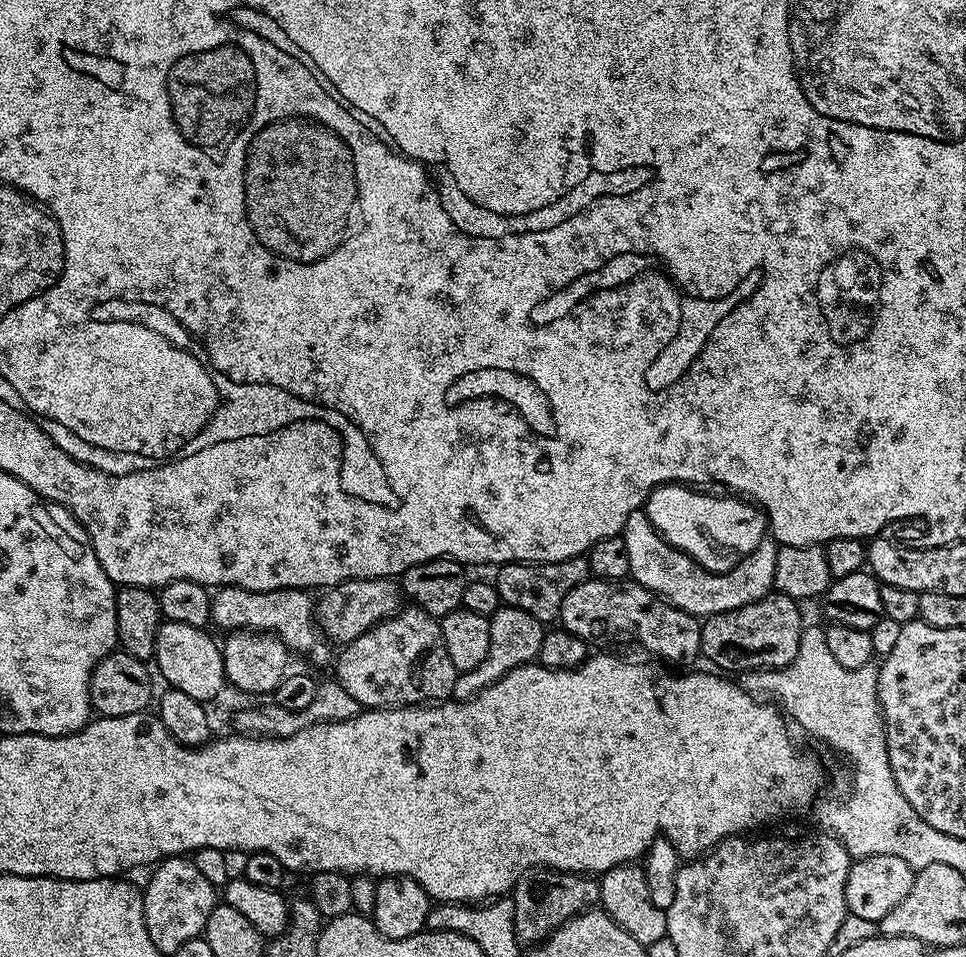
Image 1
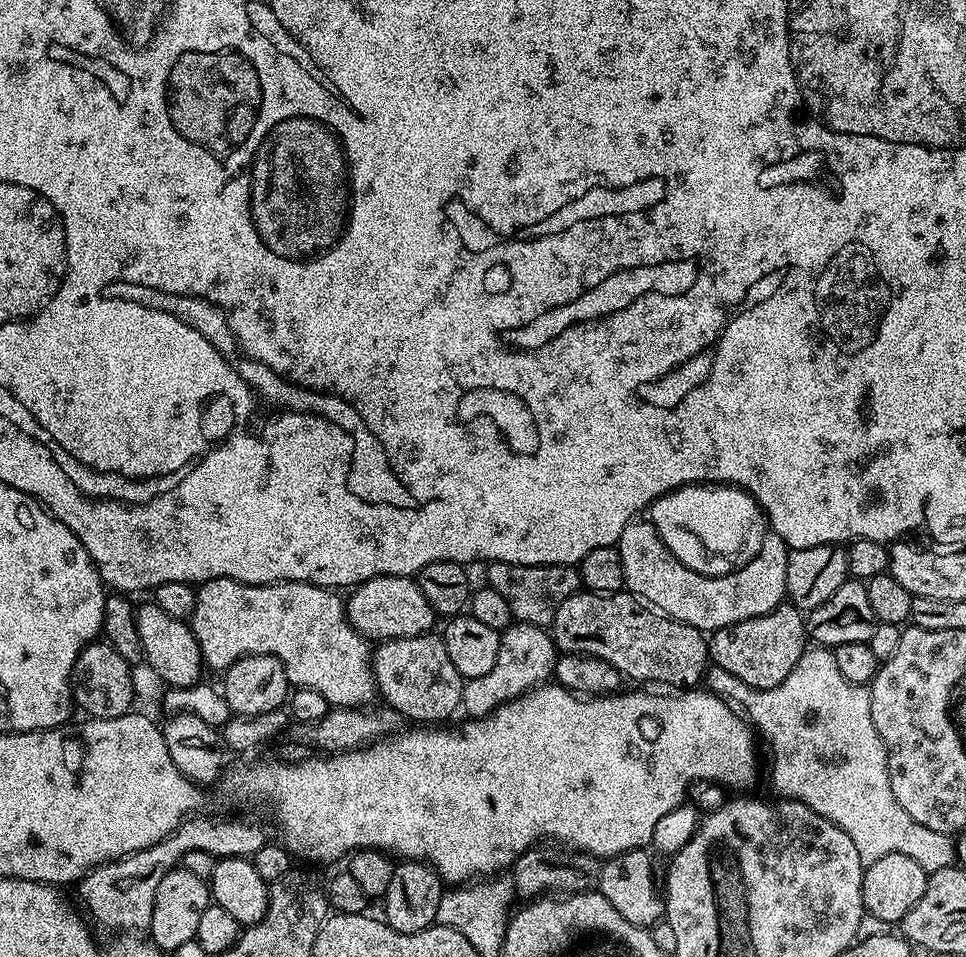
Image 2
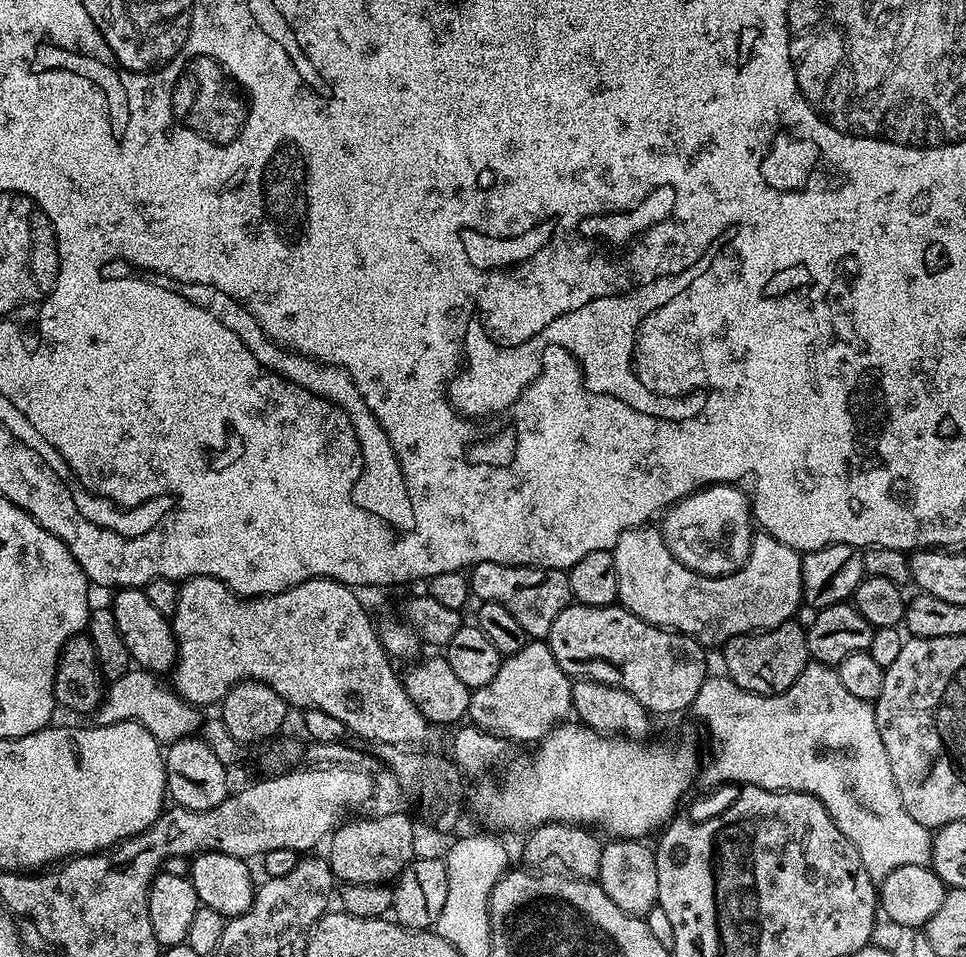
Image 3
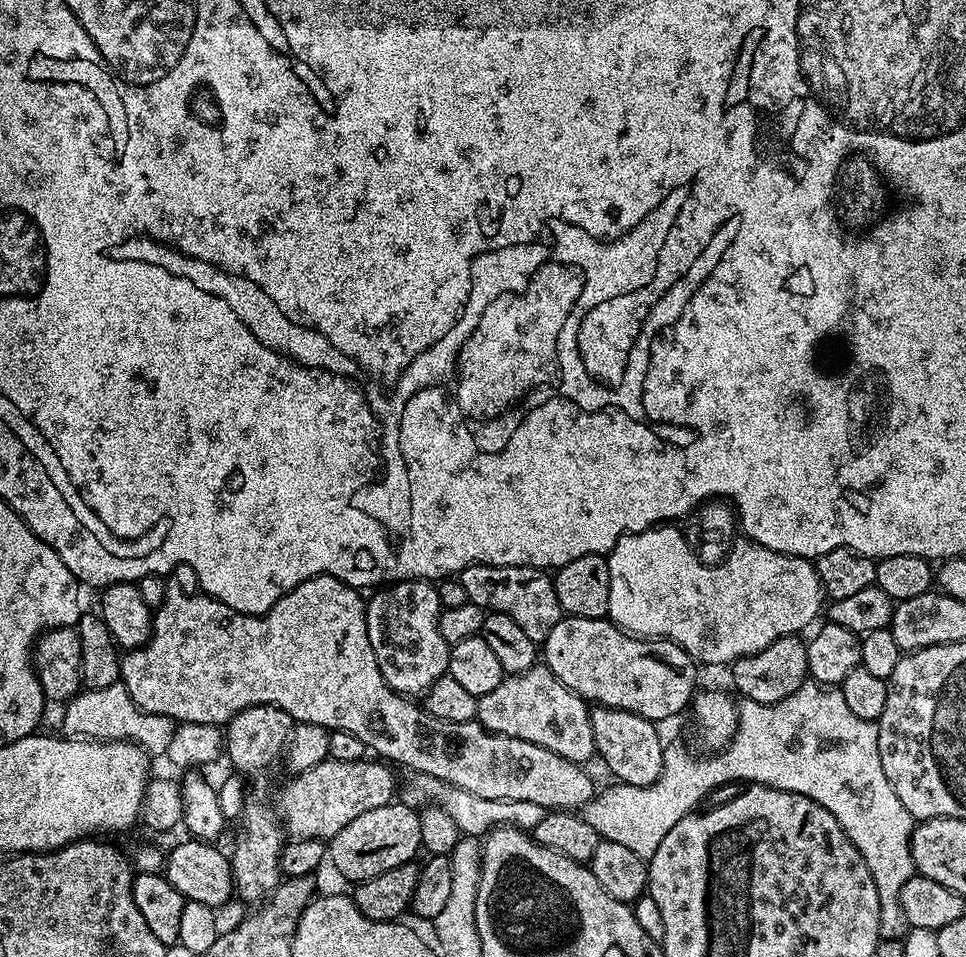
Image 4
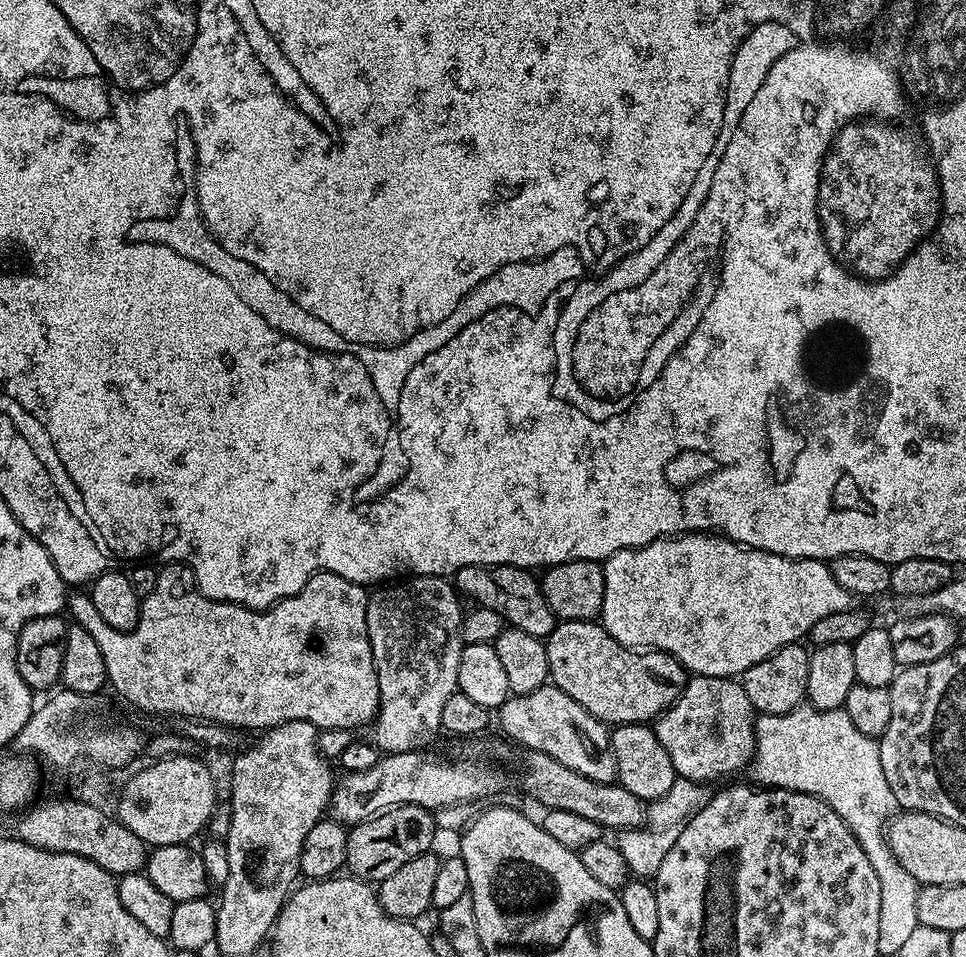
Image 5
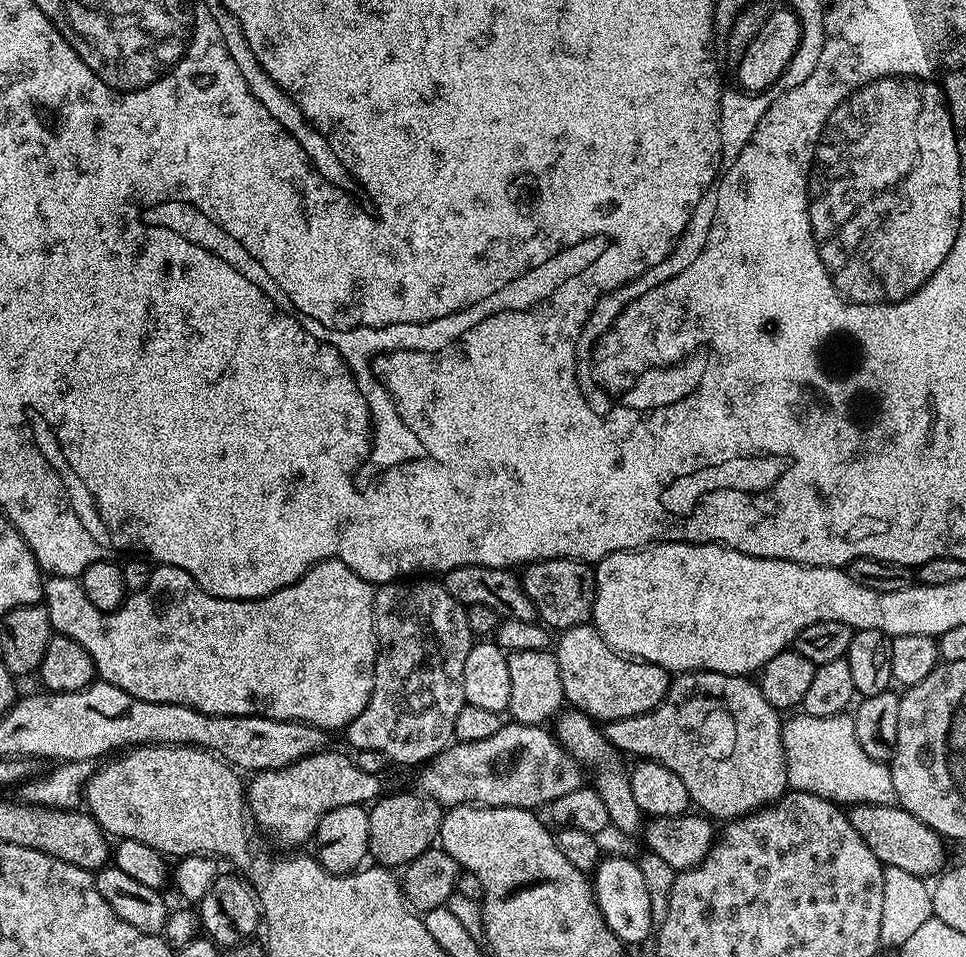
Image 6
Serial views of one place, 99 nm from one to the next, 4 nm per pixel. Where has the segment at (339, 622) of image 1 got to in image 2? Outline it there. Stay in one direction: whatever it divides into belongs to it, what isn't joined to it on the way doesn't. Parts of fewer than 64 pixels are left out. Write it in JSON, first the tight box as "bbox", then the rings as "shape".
{"bbox":[346,576,438,642],"shape":[[[379,576],[355,585],[346,600],[346,611],[350,626],[359,636],[369,642],[383,642],[410,638],[411,636],[427,636],[433,631],[432,623],[438,620],[436,612],[426,602],[426,594],[416,585],[410,576]]]}

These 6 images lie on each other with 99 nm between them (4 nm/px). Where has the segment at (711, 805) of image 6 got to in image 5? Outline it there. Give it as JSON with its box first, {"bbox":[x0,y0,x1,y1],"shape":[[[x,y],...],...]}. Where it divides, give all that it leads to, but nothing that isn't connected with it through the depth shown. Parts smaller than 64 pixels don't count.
{"bbox":[654,675,757,785],"shape":[[[693,675],[683,694],[655,721],[654,731],[666,754],[670,754],[670,762],[674,762],[674,770],[679,779],[711,785],[712,780],[732,776],[739,768],[747,769],[751,765],[752,756],[756,752],[757,715],[750,698],[746,698],[746,690],[739,679],[730,676]]]}

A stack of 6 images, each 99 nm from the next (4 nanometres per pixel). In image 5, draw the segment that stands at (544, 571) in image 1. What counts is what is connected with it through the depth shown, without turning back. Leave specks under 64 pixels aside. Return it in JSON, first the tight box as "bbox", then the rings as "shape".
{"bbox":[454,564,558,638],"shape":[[[509,564],[466,566],[455,572],[454,584],[461,593],[474,598],[479,607],[498,610],[504,621],[518,630],[526,630],[526,634],[546,638],[556,628],[558,621],[554,610],[546,606],[539,579],[527,568],[515,568]]]}

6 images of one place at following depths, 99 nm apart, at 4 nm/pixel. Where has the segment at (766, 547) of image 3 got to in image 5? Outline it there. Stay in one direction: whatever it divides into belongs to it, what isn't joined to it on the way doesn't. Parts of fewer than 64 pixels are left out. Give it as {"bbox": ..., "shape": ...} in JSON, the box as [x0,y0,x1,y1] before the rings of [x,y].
{"bbox":[599,534,854,677],"shape":[[[681,534],[670,536],[663,540],[650,542],[645,548],[627,548],[621,552],[615,552],[607,560],[603,561],[603,565],[604,577],[606,578],[606,594],[602,598],[602,610],[600,611],[599,619],[602,621],[604,629],[619,644],[627,648],[655,650],[670,654],[681,666],[688,669],[689,673],[697,676],[739,677],[747,668],[762,662],[762,658],[774,654],[779,648],[784,648],[787,644],[803,641],[811,633],[814,622],[819,622],[822,618],[826,618],[826,614],[838,614],[842,610],[853,607],[854,604],[854,597],[846,590],[842,590],[842,586],[838,586],[838,582],[834,582],[834,574],[825,561],[791,560],[778,554],[761,552],[755,548],[745,548],[720,534]]]}

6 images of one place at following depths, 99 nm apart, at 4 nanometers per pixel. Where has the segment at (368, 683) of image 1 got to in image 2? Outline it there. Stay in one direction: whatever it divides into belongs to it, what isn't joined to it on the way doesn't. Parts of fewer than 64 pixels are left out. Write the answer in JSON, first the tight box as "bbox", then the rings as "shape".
{"bbox":[372,634,462,726],"shape":[[[429,634],[427,636],[411,636],[410,638],[398,638],[397,640],[386,640],[379,645],[380,649],[375,649],[374,655],[372,657],[372,670],[376,674],[376,690],[379,696],[379,699],[382,701],[385,700],[388,703],[387,707],[391,711],[397,712],[401,718],[405,721],[407,720],[416,720],[412,722],[419,722],[424,726],[432,726],[437,722],[444,722],[444,719],[451,714],[455,708],[459,709],[461,707],[460,703],[460,693],[462,691],[461,680],[462,677],[454,670],[454,666],[450,662],[450,658],[446,654],[446,646],[444,645],[443,639],[439,635]]]}

